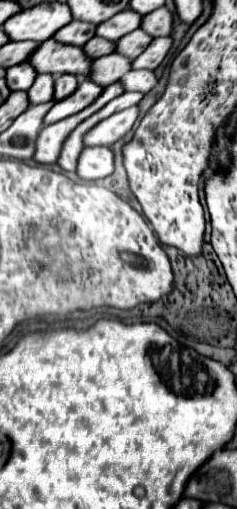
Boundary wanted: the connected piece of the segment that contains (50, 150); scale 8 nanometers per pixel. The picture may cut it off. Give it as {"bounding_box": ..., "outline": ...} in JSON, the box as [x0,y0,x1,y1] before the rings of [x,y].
{"bounding_box":[34,110,90,164],"outline":[[[80,110],[68,118],[62,118],[54,124],[48,124],[40,130],[40,134],[36,136],[36,150],[34,150],[34,160],[38,164],[54,164],[58,154],[60,154],[60,146],[66,140],[66,136],[90,114],[86,110]]]}

